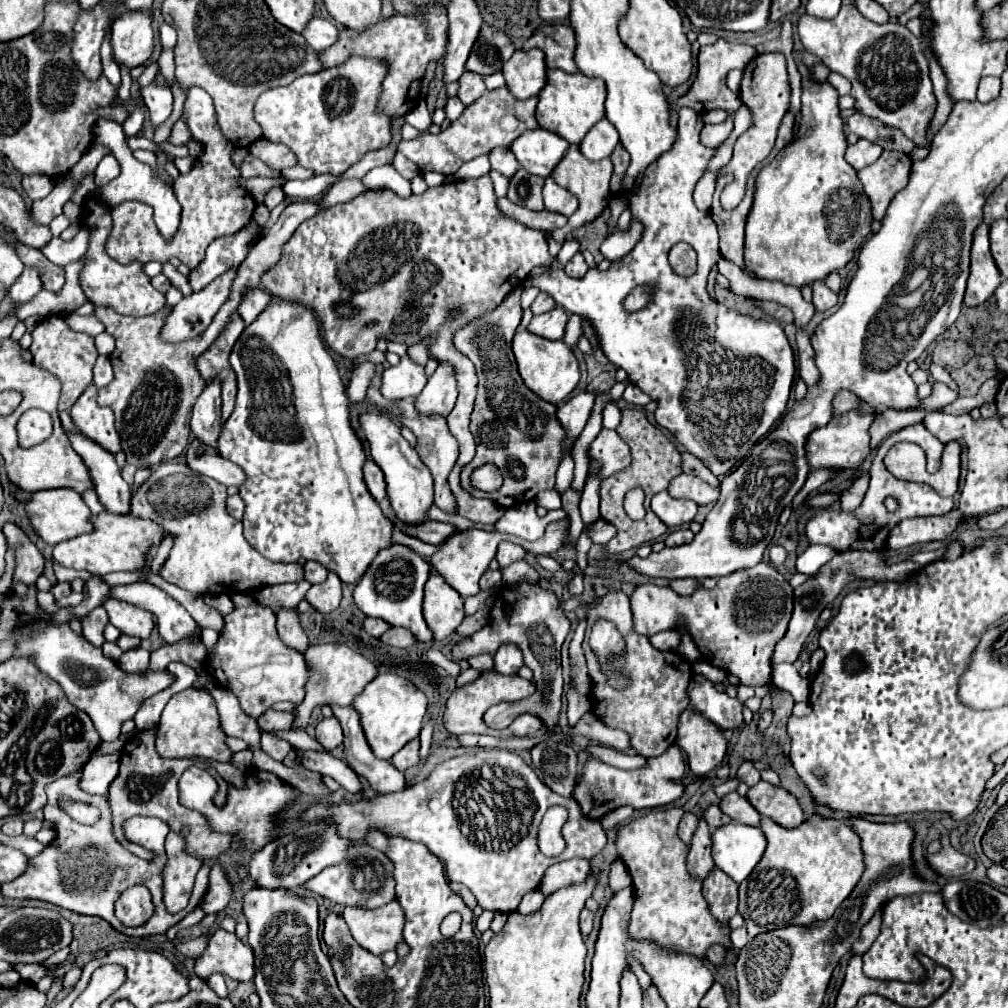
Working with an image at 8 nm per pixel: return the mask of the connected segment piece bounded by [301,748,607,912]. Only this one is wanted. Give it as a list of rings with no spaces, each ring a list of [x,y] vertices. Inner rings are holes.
[[[499,748],[445,760],[427,780],[407,786],[397,794],[375,796],[351,804],[319,802],[303,812],[301,818],[309,824],[319,820],[333,822],[341,836],[359,842],[365,840],[369,826],[375,826],[385,834],[423,842],[443,860],[447,878],[465,884],[475,894],[479,906],[493,912],[517,910],[521,898],[527,892],[537,890],[551,864],[571,858],[591,860],[607,842],[599,820],[587,818],[573,798],[563,798],[549,790],[517,754]],[[551,806],[565,806],[569,812],[563,826],[567,848],[557,858],[541,854],[537,846],[539,824]]]

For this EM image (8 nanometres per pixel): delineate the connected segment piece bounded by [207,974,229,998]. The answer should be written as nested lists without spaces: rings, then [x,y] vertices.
[[[213,974],[213,976],[209,976],[207,978],[207,984],[221,996],[221,998],[227,998],[227,986],[225,986],[225,980],[223,980],[223,976],[221,974]]]

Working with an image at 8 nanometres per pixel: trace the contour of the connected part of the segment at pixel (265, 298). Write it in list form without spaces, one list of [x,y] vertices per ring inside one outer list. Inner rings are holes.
[[[255,288],[249,294],[245,294],[241,300],[241,306],[239,306],[239,316],[243,318],[245,326],[255,322],[257,314],[261,314],[261,310],[265,310],[265,306],[269,306],[269,302],[271,302],[271,296],[261,288]]]

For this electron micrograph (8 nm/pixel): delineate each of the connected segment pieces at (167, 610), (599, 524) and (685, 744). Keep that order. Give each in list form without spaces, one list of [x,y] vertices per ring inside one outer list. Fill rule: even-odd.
[[[147,584],[115,586],[111,590],[111,596],[125,602],[133,602],[145,610],[151,610],[159,620],[157,628],[167,644],[177,644],[181,640],[187,638],[193,640],[199,636],[199,626],[191,618],[191,614],[157,586],[147,586]]]
[[[597,520],[597,522],[595,522],[591,528],[587,528],[585,532],[589,534],[589,538],[591,538],[593,544],[607,544],[607,542],[615,536],[615,526],[611,526],[611,524],[605,522],[605,520]]]
[[[689,708],[679,718],[677,744],[687,752],[689,768],[695,776],[707,776],[713,768],[719,768],[727,752],[723,732]]]

